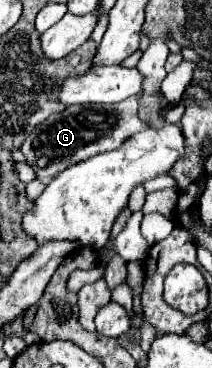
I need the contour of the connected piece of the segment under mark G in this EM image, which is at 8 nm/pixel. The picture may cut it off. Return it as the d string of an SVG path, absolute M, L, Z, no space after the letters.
M140 95L128 97L126 101L114 105L72 105L62 113L50 115L44 123L40 123L24 141L22 153L28 159L28 165L34 169L36 177L42 183L50 183L54 175L64 171L66 167L86 161L102 151L118 149L128 137L138 131L148 129L148 121L138 115Z

